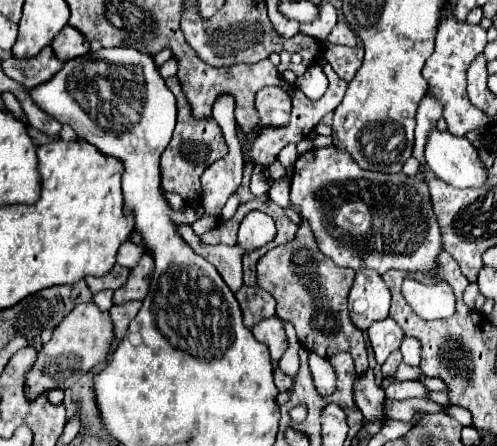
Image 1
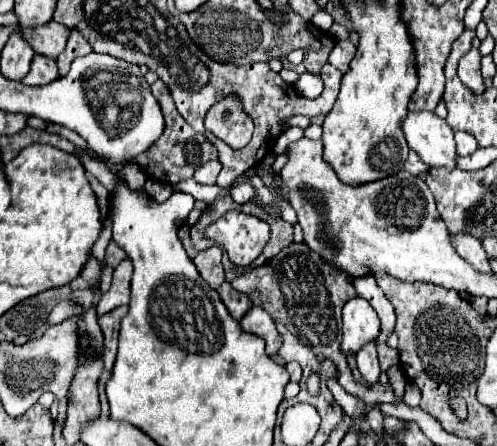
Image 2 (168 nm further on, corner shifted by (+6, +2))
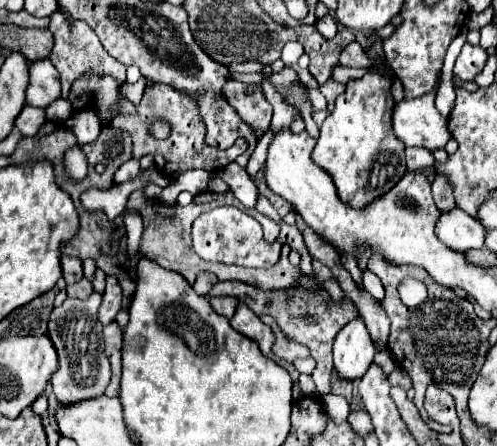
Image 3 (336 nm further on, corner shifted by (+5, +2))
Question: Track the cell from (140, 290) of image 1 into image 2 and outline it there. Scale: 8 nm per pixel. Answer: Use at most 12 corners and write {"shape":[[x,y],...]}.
{"shape":[[132,262],[114,268],[110,290],[96,306],[98,316],[130,302]]}

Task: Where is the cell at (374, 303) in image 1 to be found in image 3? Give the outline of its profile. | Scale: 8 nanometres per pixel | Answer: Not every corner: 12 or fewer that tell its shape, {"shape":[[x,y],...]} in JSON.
{"shape":[[357,316],[335,338],[341,378],[361,378],[375,356]]}

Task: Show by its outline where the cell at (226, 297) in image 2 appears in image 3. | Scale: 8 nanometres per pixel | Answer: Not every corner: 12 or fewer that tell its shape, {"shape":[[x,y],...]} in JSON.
{"shape":[[209,298],[213,310],[231,318],[237,298]]}

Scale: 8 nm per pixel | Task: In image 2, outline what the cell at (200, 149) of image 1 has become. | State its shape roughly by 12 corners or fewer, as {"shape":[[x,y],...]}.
{"shape":[[166,84],[150,86],[162,136],[136,158],[154,180],[192,178],[218,150],[178,114]]}

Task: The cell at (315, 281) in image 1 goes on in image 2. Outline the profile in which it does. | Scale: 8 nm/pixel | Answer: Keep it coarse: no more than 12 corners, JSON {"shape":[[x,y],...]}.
{"shape":[[304,242],[234,278],[272,318],[332,360],[340,386],[366,402],[338,350],[354,286]]}

